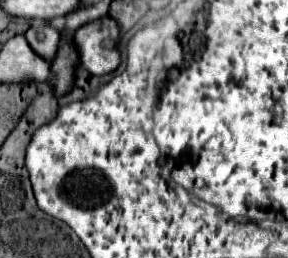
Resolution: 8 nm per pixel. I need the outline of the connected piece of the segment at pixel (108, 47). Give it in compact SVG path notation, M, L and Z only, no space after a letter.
M109 16L89 22L73 34L73 46L79 52L81 66L95 76L109 74L119 66L117 40L119 26Z

